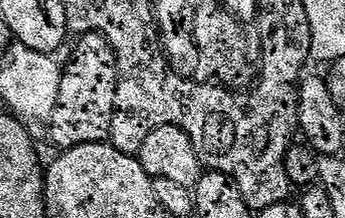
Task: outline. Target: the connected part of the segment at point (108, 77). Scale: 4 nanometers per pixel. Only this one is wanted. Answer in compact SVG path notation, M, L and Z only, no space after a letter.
M87 33L76 38L77 46L73 49L73 54L69 57L69 62L64 62L63 72L61 75L61 82L59 83L59 99L55 111L49 117L47 128L49 128L49 137L58 146L58 150L64 151L67 149L74 149L80 145L95 145L98 143L105 143L109 141L109 132L111 131L111 123L113 122L113 113L116 111L115 95L117 94L117 55L113 52L113 48L107 43L107 39L101 36L100 33Z

